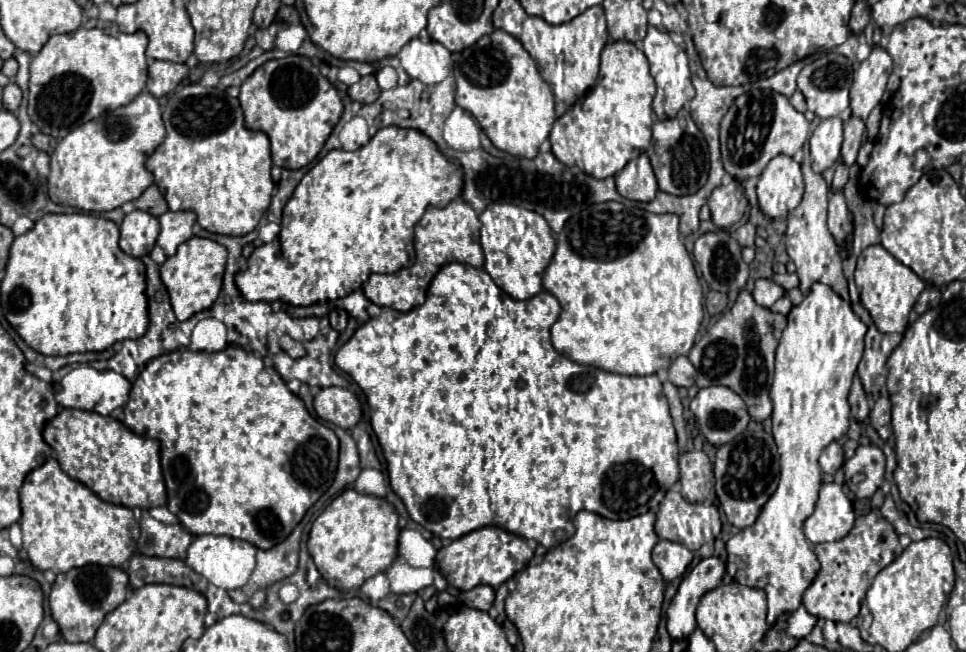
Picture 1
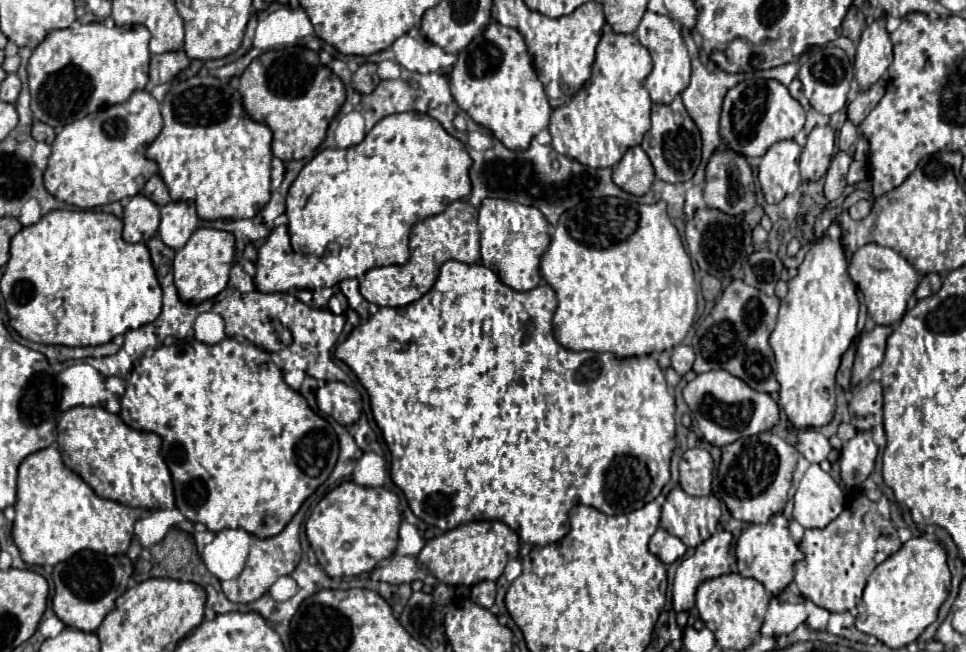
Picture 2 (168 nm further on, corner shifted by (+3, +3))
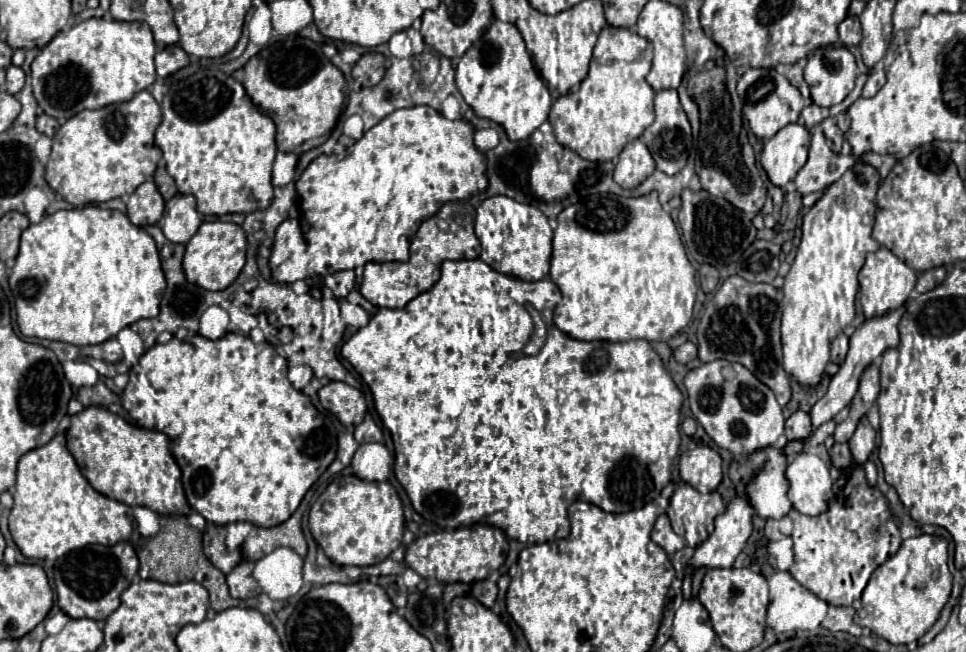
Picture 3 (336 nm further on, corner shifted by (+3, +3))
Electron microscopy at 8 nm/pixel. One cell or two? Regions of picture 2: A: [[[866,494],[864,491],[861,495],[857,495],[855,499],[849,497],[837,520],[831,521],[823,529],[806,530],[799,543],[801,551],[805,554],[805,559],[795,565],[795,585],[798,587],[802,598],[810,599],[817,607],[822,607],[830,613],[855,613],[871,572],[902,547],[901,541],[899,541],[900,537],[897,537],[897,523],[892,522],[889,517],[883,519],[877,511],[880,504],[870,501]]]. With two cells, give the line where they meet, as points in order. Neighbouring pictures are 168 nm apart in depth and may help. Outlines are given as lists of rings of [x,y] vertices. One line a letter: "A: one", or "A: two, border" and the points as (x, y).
A: one

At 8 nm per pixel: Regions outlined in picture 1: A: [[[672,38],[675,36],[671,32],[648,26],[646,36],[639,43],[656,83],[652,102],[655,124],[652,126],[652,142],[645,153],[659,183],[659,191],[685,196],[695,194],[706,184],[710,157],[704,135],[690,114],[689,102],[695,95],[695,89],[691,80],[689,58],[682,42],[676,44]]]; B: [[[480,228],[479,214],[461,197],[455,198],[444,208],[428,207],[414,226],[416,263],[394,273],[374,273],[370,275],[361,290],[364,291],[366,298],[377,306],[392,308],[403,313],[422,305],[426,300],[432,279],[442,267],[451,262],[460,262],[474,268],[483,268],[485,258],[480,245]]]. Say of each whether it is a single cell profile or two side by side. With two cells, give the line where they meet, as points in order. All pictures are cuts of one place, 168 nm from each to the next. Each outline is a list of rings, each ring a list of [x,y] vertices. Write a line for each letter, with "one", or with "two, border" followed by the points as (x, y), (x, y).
A: two, border (688, 103), (671, 118), (655, 120)
B: one

